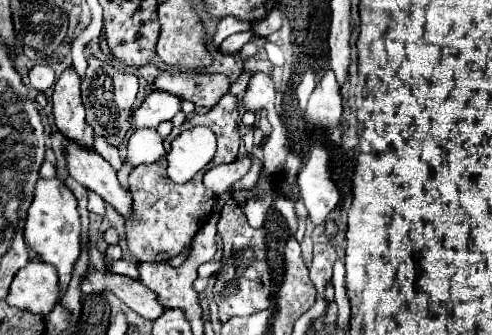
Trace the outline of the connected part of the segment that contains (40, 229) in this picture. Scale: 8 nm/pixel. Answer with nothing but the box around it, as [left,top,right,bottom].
[25,177,81,297]

